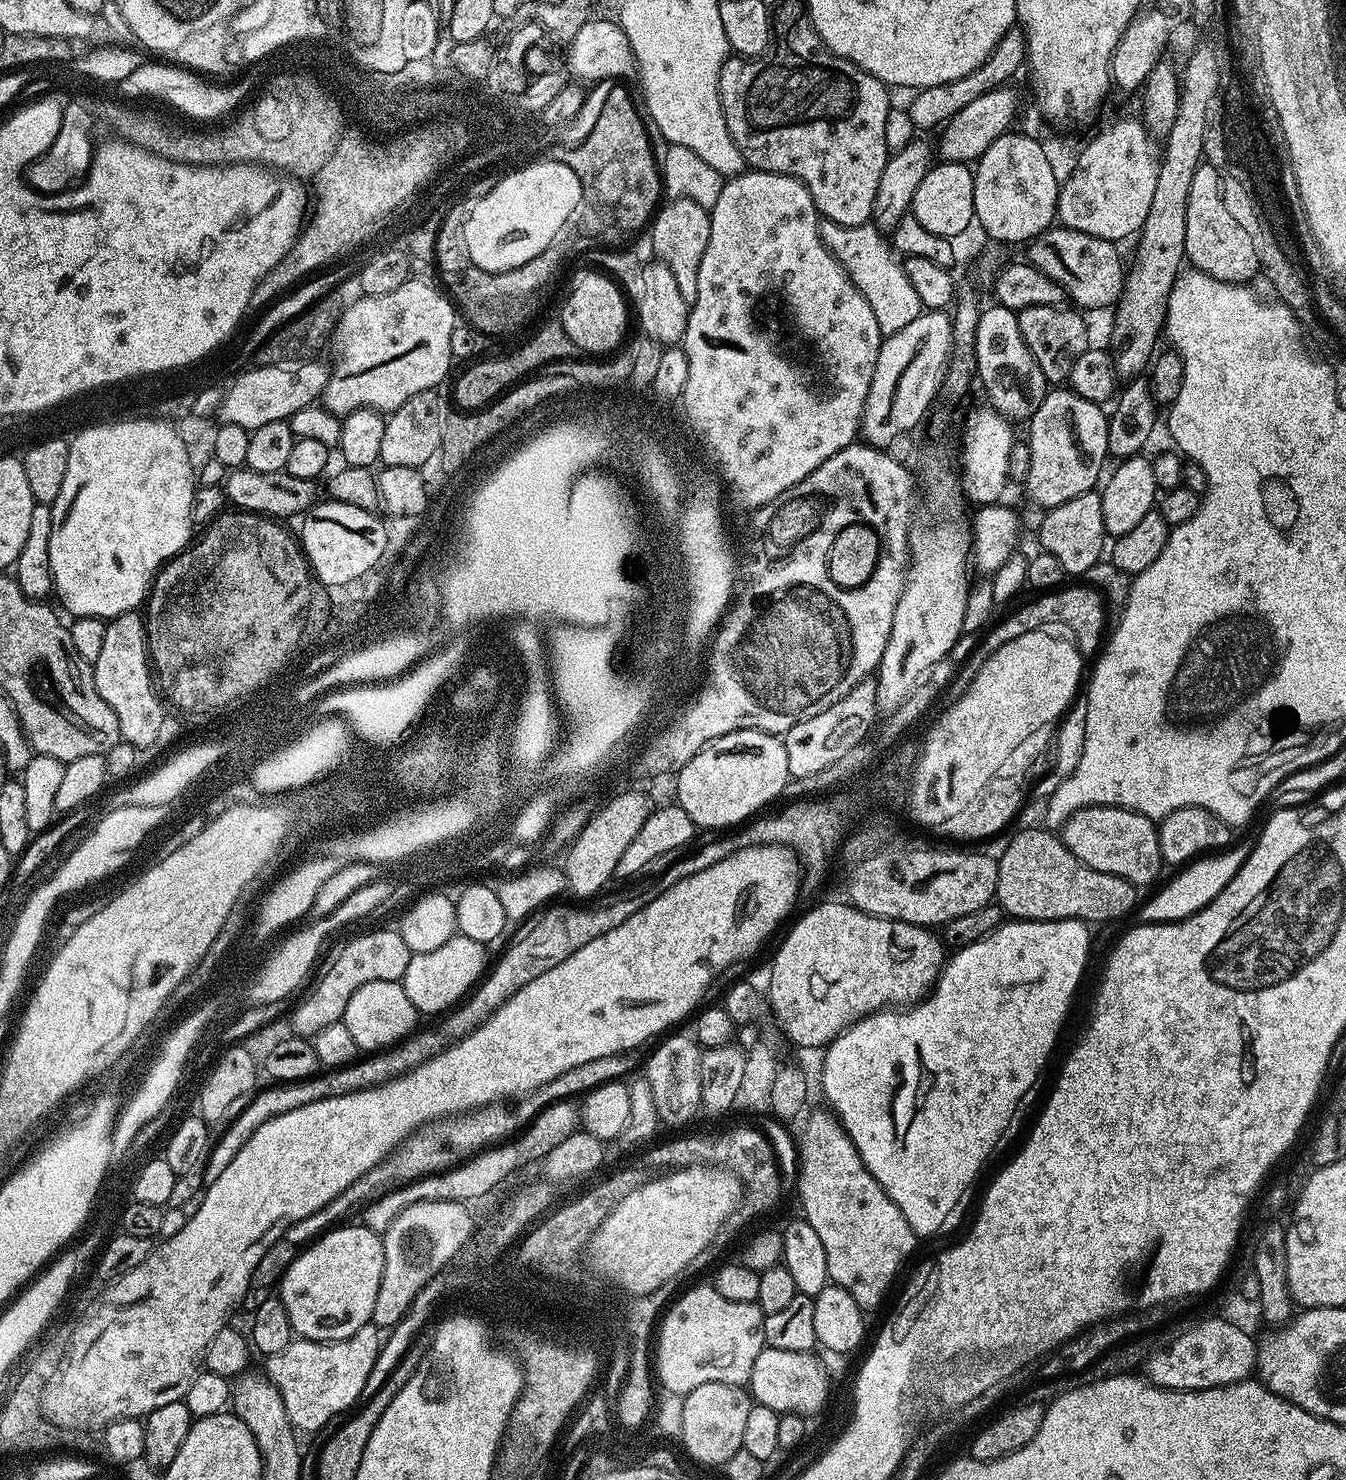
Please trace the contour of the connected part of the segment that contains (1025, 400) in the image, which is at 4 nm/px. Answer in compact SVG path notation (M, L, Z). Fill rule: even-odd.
M985 307L981 311L978 322L975 375L984 383L987 403L999 416L1009 422L1031 421L1038 406L1042 406L1044 396L1050 391L1048 379L1022 338L1017 313L1009 308L991 307Z

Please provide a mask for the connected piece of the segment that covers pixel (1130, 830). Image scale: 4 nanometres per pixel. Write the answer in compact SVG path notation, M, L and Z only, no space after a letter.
M1092 804L1089 808L1079 808L1064 823L1062 839L1074 858L1086 866L1102 870L1102 874L1114 874L1140 890L1154 883L1162 869L1157 825L1128 808L1115 808L1112 804Z

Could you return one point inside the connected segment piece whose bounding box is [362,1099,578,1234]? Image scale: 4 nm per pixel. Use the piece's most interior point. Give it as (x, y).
(490, 1167)

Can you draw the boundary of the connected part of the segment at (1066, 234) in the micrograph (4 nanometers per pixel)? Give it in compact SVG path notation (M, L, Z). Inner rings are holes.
M1053 226L1031 241L1027 248L1027 263L1054 278L1054 282L1064 288L1067 299L1073 300L1073 305L1081 304L1076 305L1081 309L1111 309L1124 291L1126 264L1125 261L1124 264L1120 261L1120 252L1116 249L1119 247L1113 241L1092 237L1063 226Z

